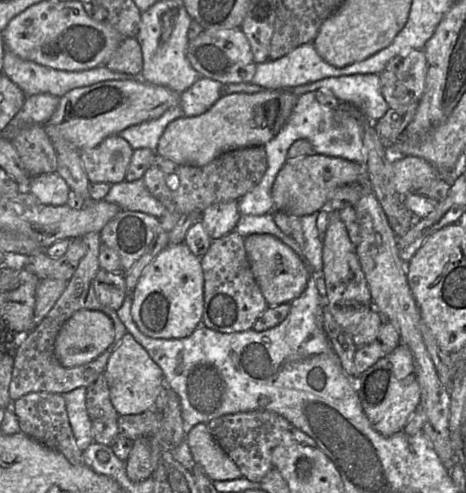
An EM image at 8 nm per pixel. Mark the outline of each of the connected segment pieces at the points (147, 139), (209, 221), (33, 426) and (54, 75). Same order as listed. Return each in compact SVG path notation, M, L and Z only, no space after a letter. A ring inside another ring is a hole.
M178 105L168 109L159 118L130 126L118 135L125 139L133 150L149 148L152 151L156 151L159 139L166 127L172 121L181 117L184 117L184 114Z
M238 201L221 202L208 207L201 222L211 240L216 240L233 232L240 216Z
M51 392L29 393L14 401L12 410L18 418L22 433L44 446L62 453L71 464L83 464L83 451L76 442L62 394Z
M6 48L2 72L12 82L14 82L27 97L47 93L60 98L73 89L90 86L103 81L137 80L137 77L134 75L115 72L108 69L106 66L97 66L95 68L82 71L57 70L37 64L33 61L23 60Z

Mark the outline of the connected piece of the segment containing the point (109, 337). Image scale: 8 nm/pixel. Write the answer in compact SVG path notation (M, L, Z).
M81 309L59 330L55 355L62 366L73 368L100 356L114 339L112 320L103 312Z

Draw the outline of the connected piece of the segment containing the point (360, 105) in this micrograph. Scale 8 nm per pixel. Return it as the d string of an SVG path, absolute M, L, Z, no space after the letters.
M378 74L330 77L289 90L297 96L319 90L329 91L341 103L357 108L365 121L376 122L389 110L382 95Z

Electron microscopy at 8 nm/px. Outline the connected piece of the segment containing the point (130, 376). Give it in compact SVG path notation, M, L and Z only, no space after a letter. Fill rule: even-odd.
M126 333L119 347L111 354L105 372L105 379L110 390L110 399L112 405L119 415L141 414L154 407L155 399L165 385L162 369L154 362L148 352L143 348L135 338Z

